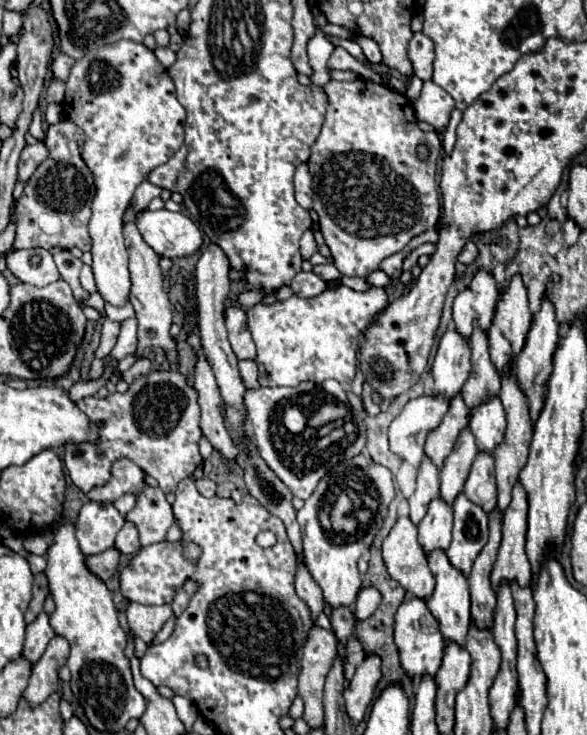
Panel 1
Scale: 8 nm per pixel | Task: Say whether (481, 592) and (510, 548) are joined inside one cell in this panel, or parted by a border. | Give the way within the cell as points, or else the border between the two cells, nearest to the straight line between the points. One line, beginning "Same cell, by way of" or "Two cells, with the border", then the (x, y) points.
Two cells, with the border (496, 590), (492, 586), (490, 576), (494, 564), (497, 560), (498, 550), (500, 549), (502, 539), (501, 531), (503, 522), (503, 511)

